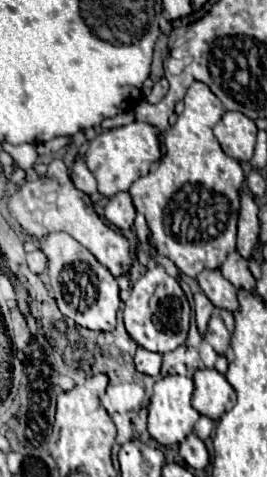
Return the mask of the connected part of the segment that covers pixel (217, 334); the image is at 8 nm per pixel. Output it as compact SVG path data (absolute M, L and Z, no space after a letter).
M213 314L211 316L209 326L207 326L207 332L205 332L205 340L215 348L217 354L225 354L225 350L229 348L231 334L225 328L225 324L223 324L223 320L221 320L219 314Z

